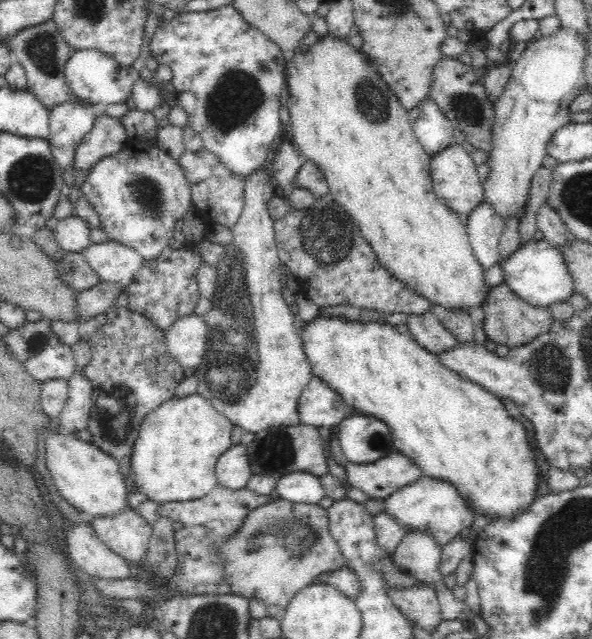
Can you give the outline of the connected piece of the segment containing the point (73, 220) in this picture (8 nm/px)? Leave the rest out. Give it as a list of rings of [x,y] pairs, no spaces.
[[[74,214],[70,217],[58,220],[54,229],[55,240],[60,247],[68,252],[82,252],[90,247],[91,227],[82,219],[82,217]]]

